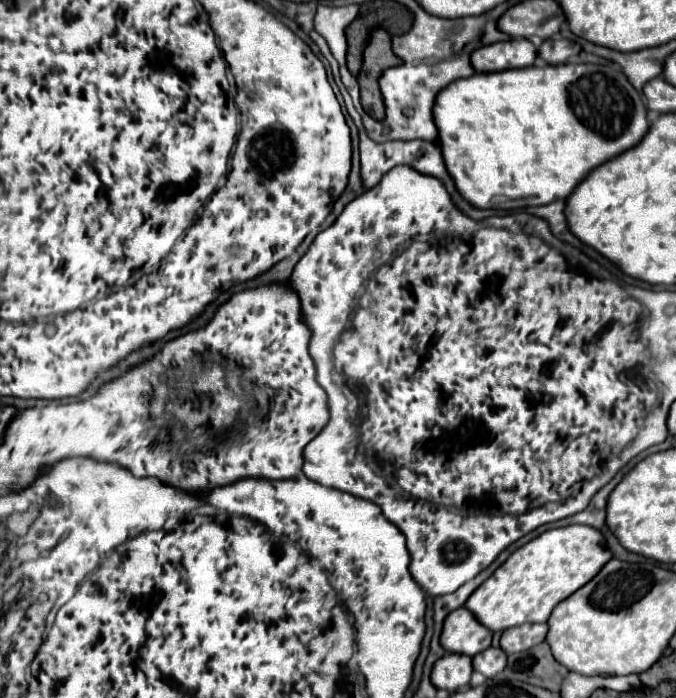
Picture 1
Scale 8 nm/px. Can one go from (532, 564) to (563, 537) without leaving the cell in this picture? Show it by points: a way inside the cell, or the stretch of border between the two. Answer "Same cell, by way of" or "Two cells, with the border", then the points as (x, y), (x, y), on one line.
Same cell, by way of (535, 558)

